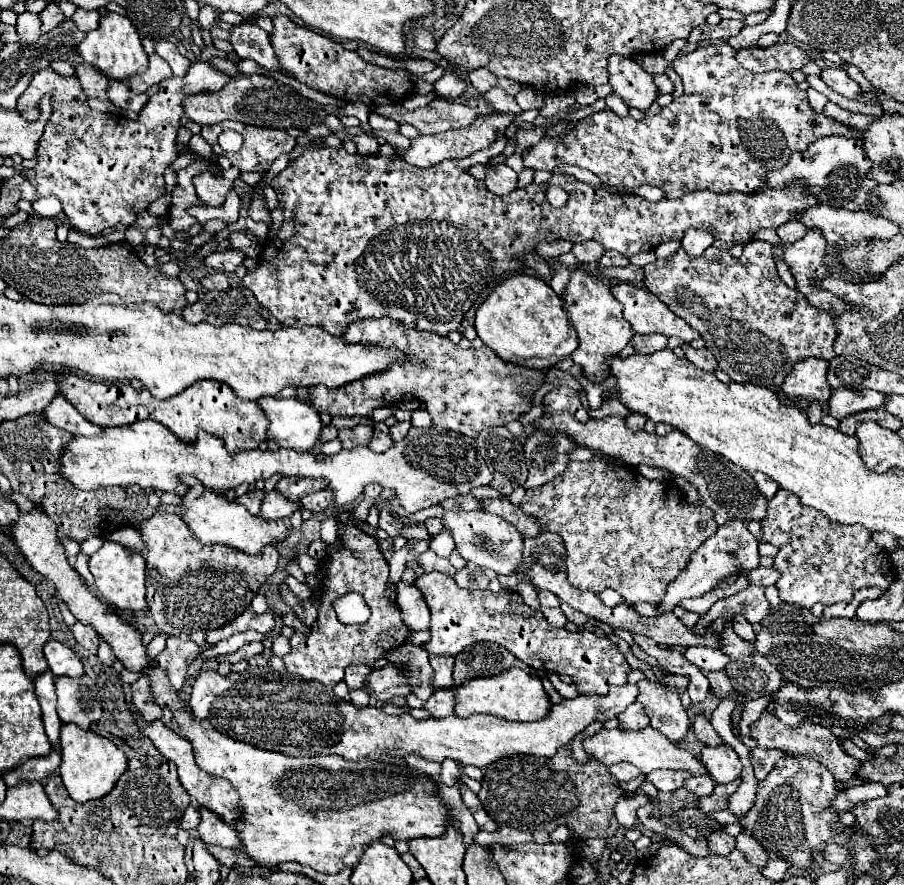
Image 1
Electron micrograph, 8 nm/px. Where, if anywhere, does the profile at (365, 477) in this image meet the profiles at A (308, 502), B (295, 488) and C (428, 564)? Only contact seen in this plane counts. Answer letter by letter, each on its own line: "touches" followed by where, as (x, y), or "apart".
A: touches (332, 494)
B: touches (308, 479)
C: apart

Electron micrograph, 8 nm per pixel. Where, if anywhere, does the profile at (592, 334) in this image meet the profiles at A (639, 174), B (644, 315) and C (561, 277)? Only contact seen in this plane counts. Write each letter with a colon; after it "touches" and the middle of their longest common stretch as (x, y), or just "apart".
A: apart
B: touches (622, 310)
C: touches (565, 285)

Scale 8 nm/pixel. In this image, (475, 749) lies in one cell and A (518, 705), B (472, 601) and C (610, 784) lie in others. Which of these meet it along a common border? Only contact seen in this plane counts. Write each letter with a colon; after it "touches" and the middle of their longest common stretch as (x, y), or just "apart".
A: touches (503, 717)
B: touches (607, 691)
C: touches (526, 754)

